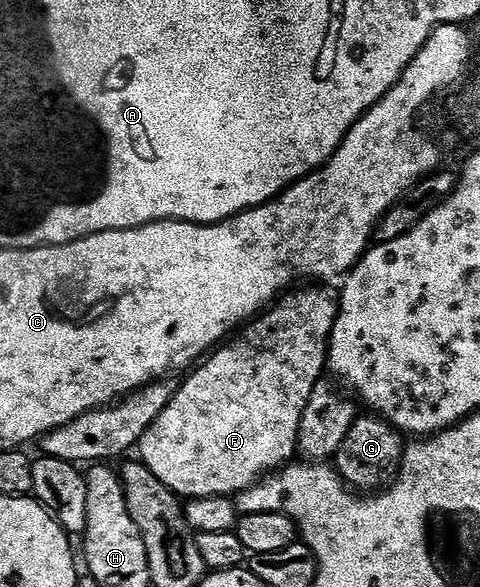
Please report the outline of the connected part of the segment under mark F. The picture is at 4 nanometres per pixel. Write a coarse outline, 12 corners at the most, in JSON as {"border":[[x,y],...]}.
{"border":[[299,287],[216,348],[140,439],[181,499],[296,456],[339,297]]}

